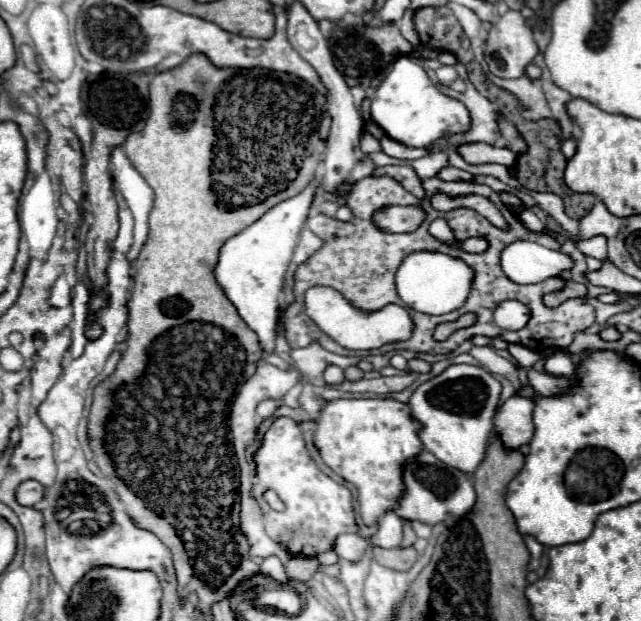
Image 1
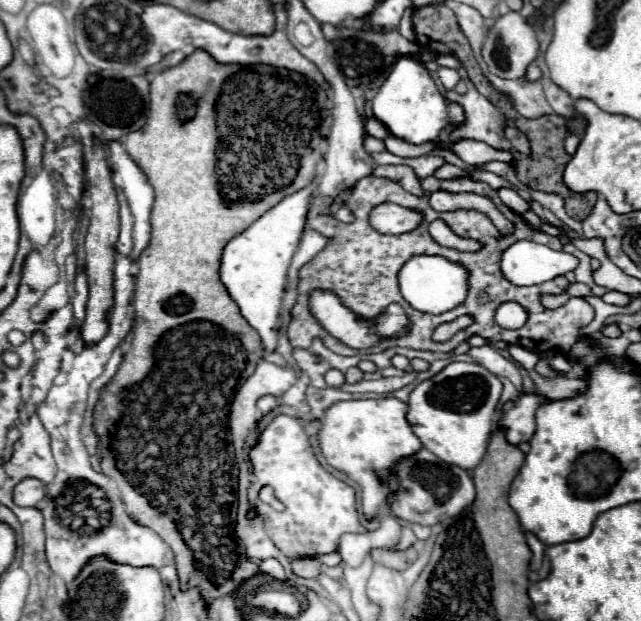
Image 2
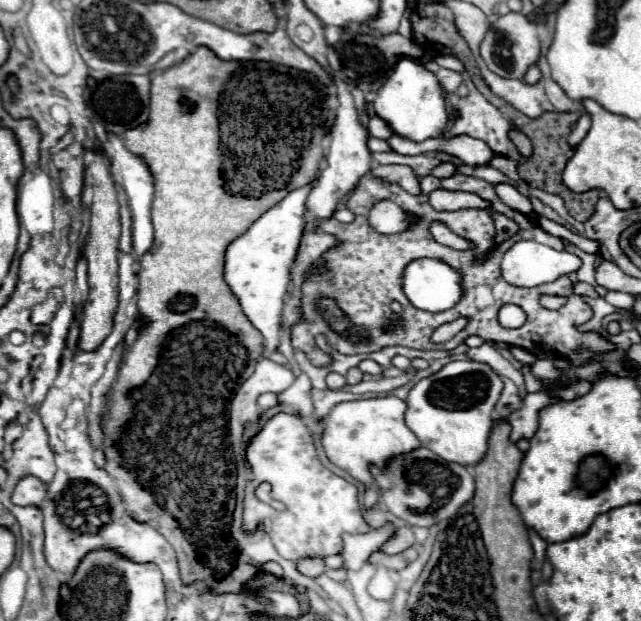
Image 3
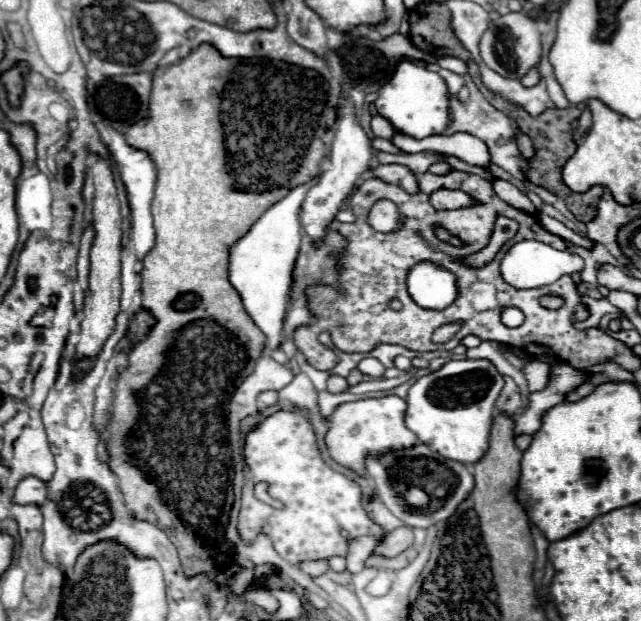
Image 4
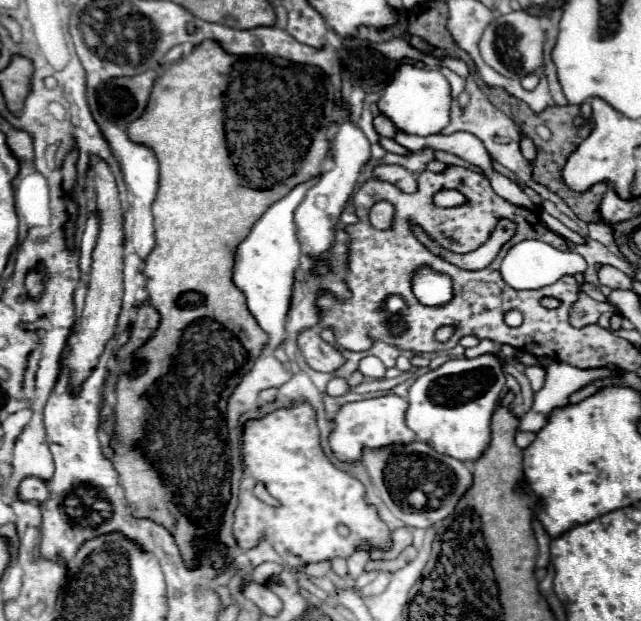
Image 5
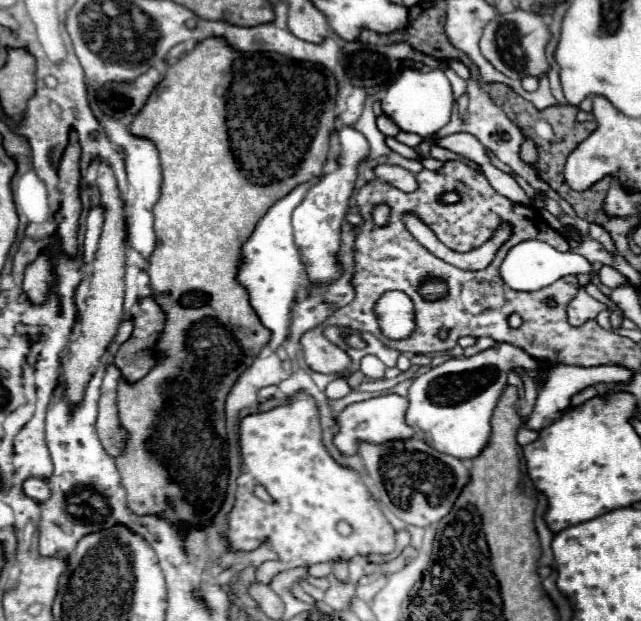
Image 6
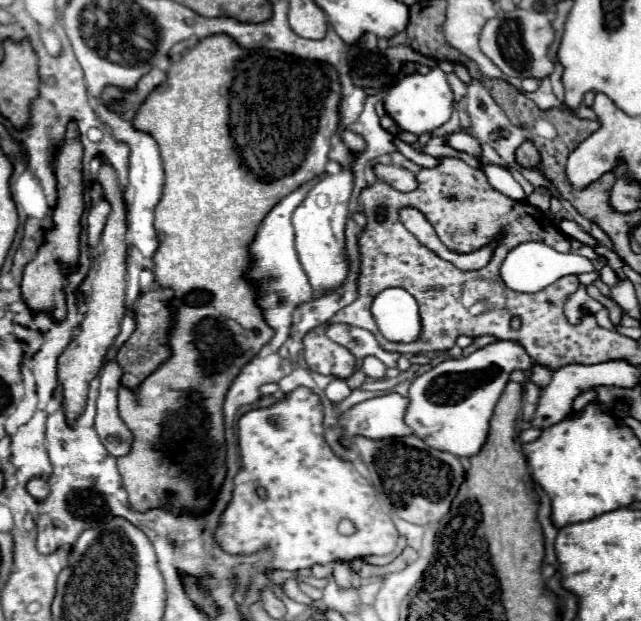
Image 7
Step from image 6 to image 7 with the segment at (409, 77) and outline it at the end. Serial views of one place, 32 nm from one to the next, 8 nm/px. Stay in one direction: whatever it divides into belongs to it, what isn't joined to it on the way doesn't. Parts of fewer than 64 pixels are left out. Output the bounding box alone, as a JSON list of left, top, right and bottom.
[384,66,452,134]

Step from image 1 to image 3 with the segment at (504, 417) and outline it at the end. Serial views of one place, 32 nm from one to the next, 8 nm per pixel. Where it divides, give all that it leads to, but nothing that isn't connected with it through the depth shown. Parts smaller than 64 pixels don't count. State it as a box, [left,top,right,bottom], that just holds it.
[506,392,556,442]

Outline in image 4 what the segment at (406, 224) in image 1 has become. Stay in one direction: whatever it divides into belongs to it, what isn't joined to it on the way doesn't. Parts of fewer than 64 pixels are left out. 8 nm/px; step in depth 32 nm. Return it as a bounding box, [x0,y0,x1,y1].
[368,200,399,233]

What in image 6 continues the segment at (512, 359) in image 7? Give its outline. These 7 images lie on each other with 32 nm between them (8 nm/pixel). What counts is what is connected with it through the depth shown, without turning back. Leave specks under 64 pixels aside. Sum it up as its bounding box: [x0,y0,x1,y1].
[406,344,538,460]

